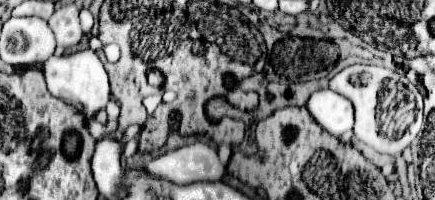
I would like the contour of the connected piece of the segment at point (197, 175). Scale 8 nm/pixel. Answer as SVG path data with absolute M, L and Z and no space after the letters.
M194 142L166 152L164 156L148 162L144 168L152 176L166 178L176 184L192 184L198 180L216 182L226 174L226 166L220 162L216 148L204 142Z

